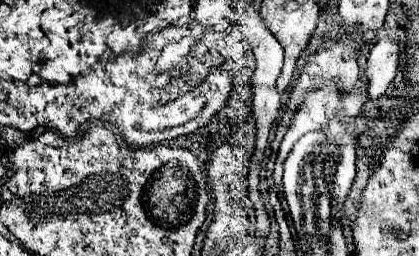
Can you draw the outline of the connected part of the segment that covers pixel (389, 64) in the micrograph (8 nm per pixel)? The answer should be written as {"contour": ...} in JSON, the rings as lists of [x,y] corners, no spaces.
{"contour":[[[379,40],[367,58],[365,78],[367,78],[367,96],[371,100],[385,94],[387,86],[393,82],[399,66],[399,46],[391,40]]]}

